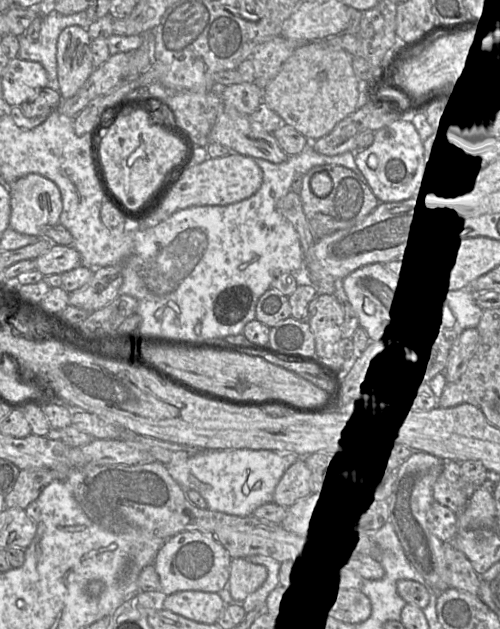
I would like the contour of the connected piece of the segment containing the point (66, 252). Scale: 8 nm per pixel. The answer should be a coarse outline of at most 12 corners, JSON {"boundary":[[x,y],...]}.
{"boundary":[[54,245],[36,259],[43,276],[82,264],[73,246]]}

